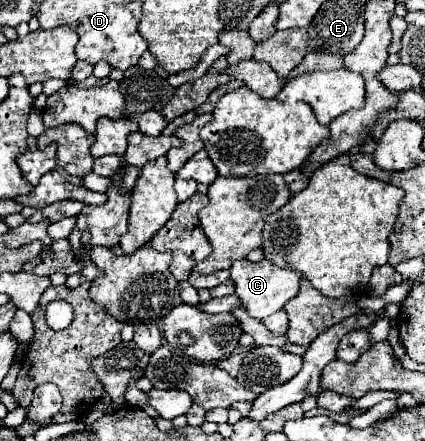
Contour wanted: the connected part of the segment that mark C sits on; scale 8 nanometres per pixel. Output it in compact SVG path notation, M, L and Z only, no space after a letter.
M249 259L235 261L231 267L231 279L235 283L235 295L243 303L243 309L255 319L265 319L283 309L283 305L297 295L301 283L301 275L297 271L281 269L267 259L261 259L259 263L251 263Z

